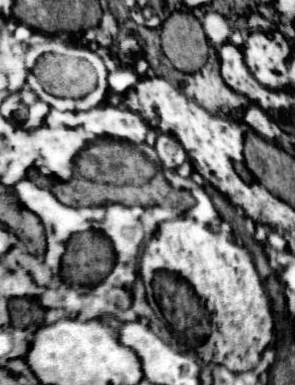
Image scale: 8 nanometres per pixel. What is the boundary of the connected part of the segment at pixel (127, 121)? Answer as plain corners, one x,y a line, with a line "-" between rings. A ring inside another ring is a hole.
105,104
87,112
77,112
77,116
79,126
95,136
111,136
131,144
141,144
147,136
147,122
123,106

